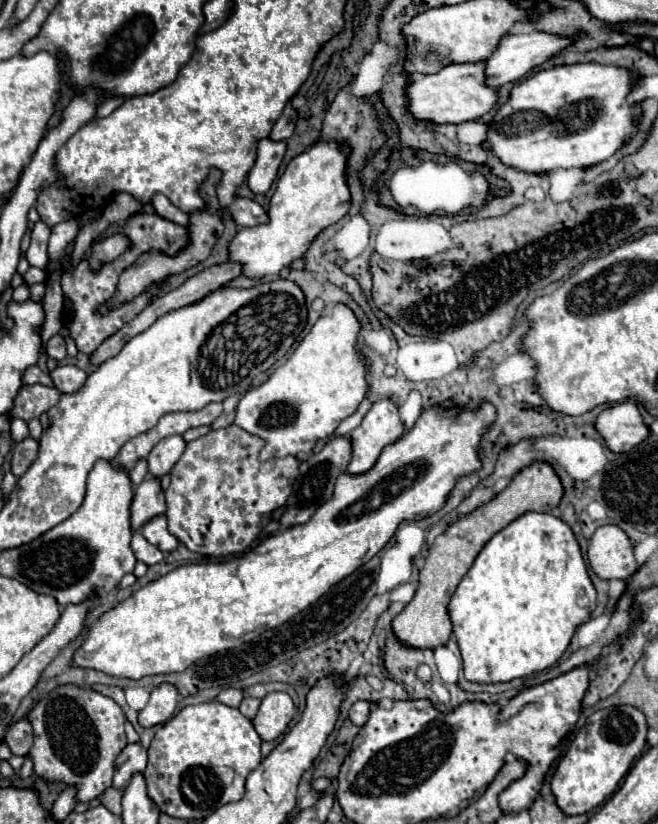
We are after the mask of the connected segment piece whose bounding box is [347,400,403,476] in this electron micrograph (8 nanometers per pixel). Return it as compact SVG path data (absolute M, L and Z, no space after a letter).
M379 400L365 414L361 424L351 432L353 458L347 466L347 474L357 476L369 472L381 450L403 434L403 422L399 418L399 408L391 400Z

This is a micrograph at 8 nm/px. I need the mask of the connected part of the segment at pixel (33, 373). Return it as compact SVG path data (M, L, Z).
M37 365L26 370L22 378L23 385L41 383L46 386L54 386L48 374L44 373Z

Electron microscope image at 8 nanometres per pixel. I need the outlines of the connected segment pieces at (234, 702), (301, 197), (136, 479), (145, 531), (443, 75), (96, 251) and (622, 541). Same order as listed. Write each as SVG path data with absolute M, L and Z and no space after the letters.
M225 688L225 690L219 692L217 700L219 700L221 704L227 704L227 706L231 706L231 708L237 708L237 706L241 704L241 700L243 700L243 692L237 690L237 688Z
M317 142L309 150L305 150L303 154L299 154L297 158L293 158L287 164L283 176L277 182L275 194L269 202L269 208L267 208L269 222L259 224L255 228L241 228L229 244L229 262L241 264L241 274L243 276L247 276L251 280L261 280L265 276L277 276L281 268L289 266L293 260L301 258L303 252L307 252L311 240L323 228L335 224L337 220L341 220L347 214L349 202L351 202L349 188L347 188L347 182L345 182L345 176L343 176L343 166L345 166L347 152L349 152L349 148L341 148L335 142Z
M139 460L137 466L129 472L129 478L137 486L137 484L141 484L145 480L145 476L147 476L147 462L145 460Z
M155 516L149 520L143 528L141 534L145 536L147 542L157 546L161 552L173 552L179 546L179 540L167 530L167 518L165 516Z
M483 62L449 64L437 74L413 74L405 86L409 112L415 120L433 124L461 124L487 114L497 102L497 90L485 86Z
M115 234L115 236L111 236L111 238L103 240L103 242L97 242L95 240L93 246L91 246L91 250L93 250L93 254L91 254L91 266L97 270L103 262L115 260L127 248L129 248L127 238L125 236L119 236L119 234Z
M613 524L597 528L593 538L589 540L587 558L593 572L603 580L625 580L637 570L633 546L627 534Z

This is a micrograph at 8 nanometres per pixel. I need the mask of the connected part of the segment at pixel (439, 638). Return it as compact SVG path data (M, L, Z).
M533 462L531 466L523 468L511 484L499 492L487 504L475 508L475 512L459 518L453 522L443 534L439 534L433 544L429 546L425 566L419 572L419 588L413 600L397 614L391 622L395 638L409 648L437 648L439 644L447 644L451 636L451 620L447 614L447 604L461 582L461 578L471 568L475 556L481 552L485 542L503 530L509 522L519 518L525 512L541 512L541 504L559 504L563 496L563 486L555 470L545 462Z

